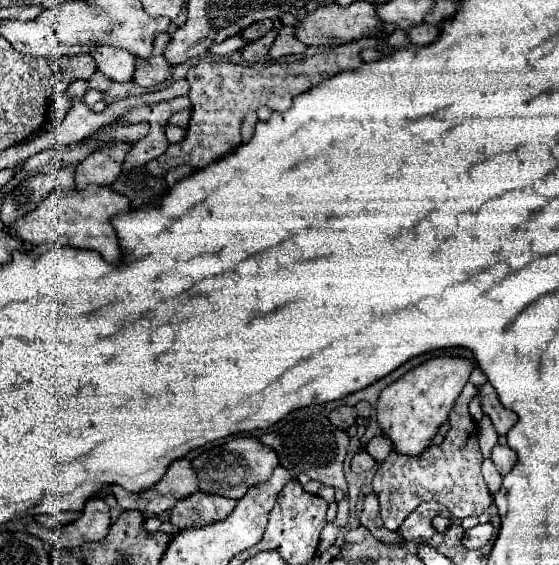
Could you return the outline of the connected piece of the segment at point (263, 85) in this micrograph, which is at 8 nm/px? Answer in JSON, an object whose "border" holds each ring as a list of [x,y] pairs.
{"border":[[[360,39],[346,45],[330,47],[322,53],[316,53],[312,57],[302,57],[290,63],[276,63],[262,69],[242,67],[226,59],[200,59],[188,69],[188,83],[190,83],[190,101],[192,101],[192,117],[188,123],[186,139],[174,145],[168,145],[166,153],[156,157],[152,163],[148,163],[148,171],[156,177],[164,177],[164,173],[178,165],[190,165],[194,169],[202,169],[214,161],[218,161],[222,155],[232,151],[240,145],[240,123],[248,113],[258,111],[258,107],[266,105],[272,111],[286,111],[292,103],[292,99],[314,85],[318,85],[324,79],[334,77],[340,71],[356,69],[362,65],[360,51],[364,47],[378,49],[382,41],[378,39]]]}

